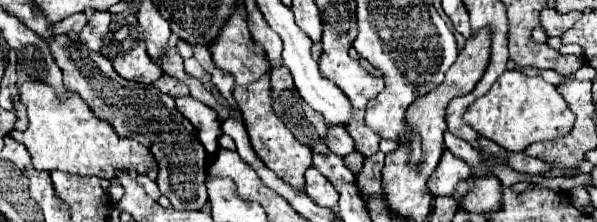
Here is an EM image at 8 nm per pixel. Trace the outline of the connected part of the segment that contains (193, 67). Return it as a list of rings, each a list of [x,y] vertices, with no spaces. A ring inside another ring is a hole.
[[[186,59],[186,61],[184,61],[184,67],[186,67],[186,71],[188,71],[190,75],[194,75],[196,79],[200,79],[202,83],[208,83],[208,81],[210,81],[210,73],[206,73],[198,61]]]

